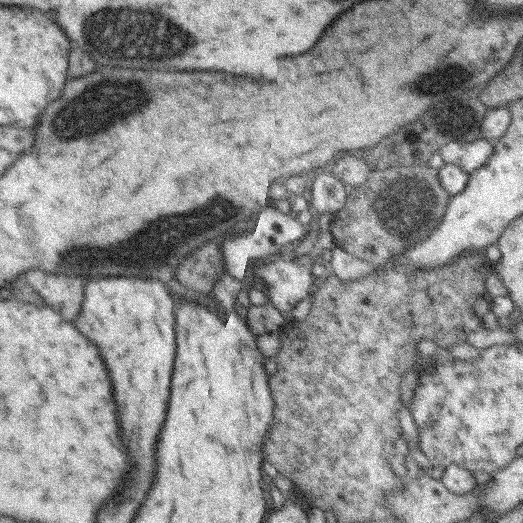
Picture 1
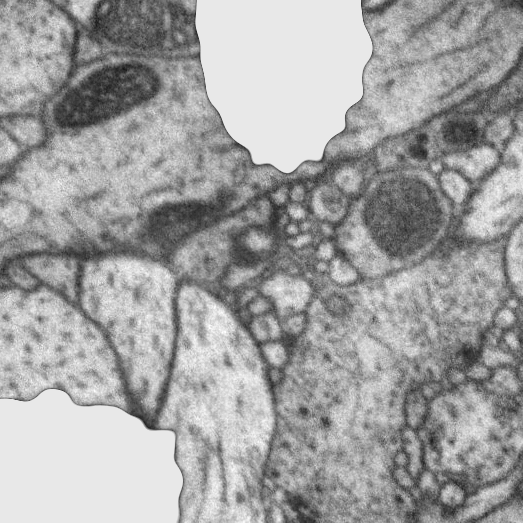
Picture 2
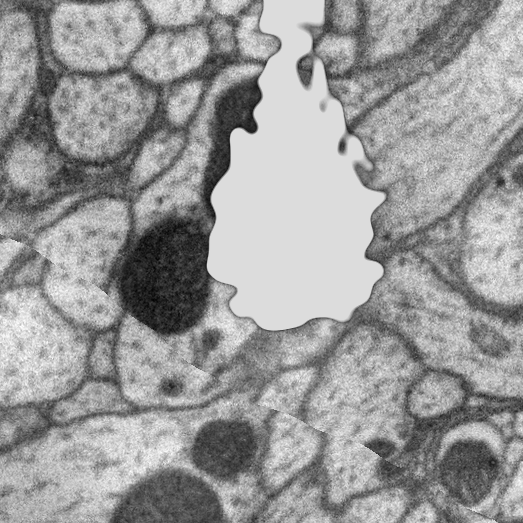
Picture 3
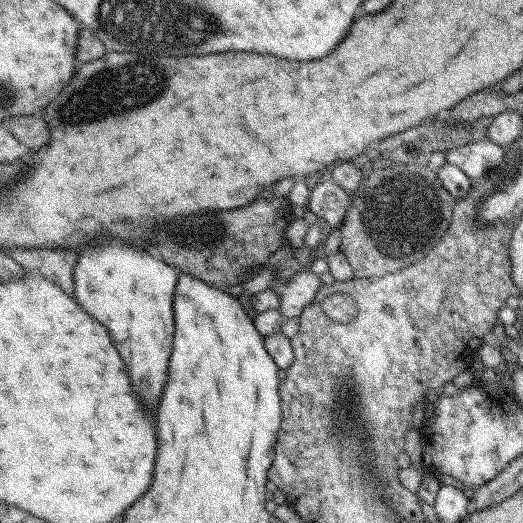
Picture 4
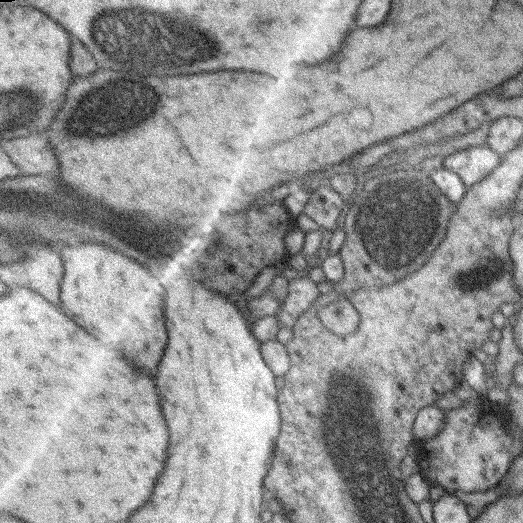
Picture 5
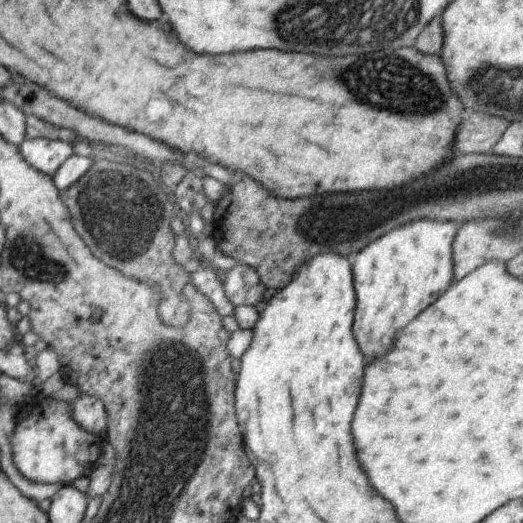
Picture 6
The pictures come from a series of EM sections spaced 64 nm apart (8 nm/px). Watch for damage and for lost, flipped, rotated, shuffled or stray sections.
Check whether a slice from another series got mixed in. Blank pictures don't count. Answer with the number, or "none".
3

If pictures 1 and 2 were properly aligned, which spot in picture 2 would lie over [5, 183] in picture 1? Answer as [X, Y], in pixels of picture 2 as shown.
[7, 171]

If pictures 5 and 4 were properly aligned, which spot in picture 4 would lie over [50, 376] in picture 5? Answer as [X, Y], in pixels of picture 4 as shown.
[60, 355]

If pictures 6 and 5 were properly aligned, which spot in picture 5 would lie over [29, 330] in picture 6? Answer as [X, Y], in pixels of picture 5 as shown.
[489, 338]

